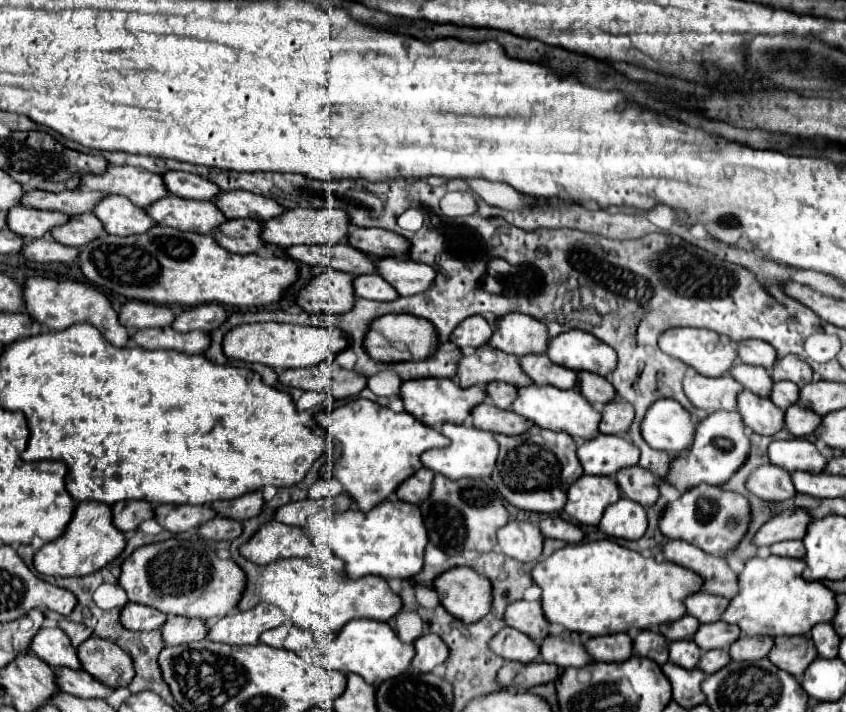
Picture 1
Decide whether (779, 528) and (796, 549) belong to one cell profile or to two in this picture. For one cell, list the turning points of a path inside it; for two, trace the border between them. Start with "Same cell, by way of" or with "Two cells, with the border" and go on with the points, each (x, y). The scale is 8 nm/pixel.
Two cells, with the border (767, 549), (770, 545), (775, 545), (776, 543), (781, 543), (782, 541), (801, 540)

